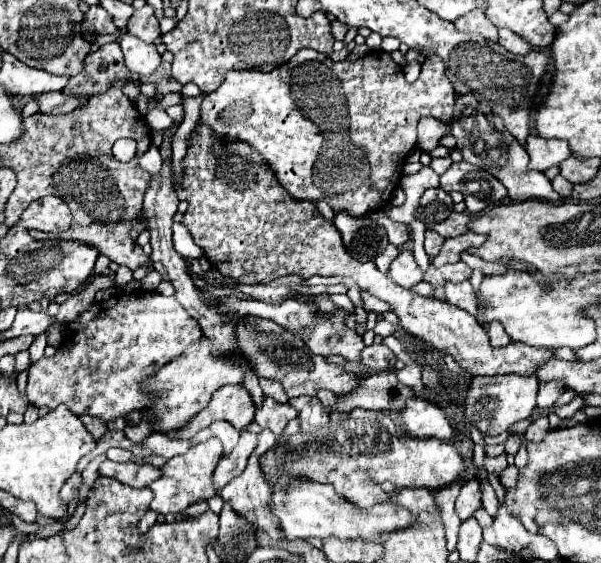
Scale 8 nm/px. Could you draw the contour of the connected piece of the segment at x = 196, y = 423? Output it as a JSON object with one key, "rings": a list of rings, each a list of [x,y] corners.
{"rings":[[[224,386],[212,396],[210,404],[192,418],[188,428],[178,432],[176,438],[194,438],[214,420],[226,420],[236,430],[242,430],[254,422],[254,412],[254,400],[244,386]]]}

